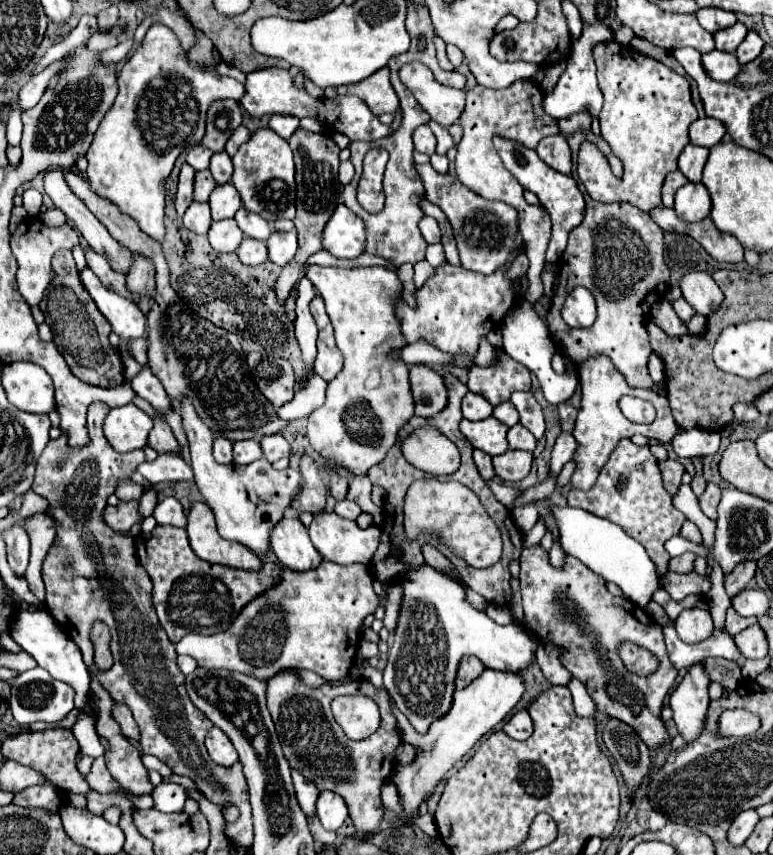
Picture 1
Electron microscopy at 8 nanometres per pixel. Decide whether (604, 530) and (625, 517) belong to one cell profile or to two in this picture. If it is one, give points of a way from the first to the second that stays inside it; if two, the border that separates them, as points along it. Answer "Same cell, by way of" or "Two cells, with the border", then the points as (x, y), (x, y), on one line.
Two cells, with the border (585, 511), (620, 525), (629, 536), (632, 536), (638, 542)

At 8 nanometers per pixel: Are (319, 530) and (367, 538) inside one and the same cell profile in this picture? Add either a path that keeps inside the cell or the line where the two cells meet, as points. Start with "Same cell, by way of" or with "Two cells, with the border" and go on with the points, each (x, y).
Same cell, by way of (340, 541)

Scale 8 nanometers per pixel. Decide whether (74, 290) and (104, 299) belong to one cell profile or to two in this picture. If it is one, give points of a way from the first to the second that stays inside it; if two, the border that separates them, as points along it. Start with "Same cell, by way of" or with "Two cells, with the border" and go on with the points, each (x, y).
Two cells, with the border (79, 273), (80, 279), (93, 298), (95, 305), (100, 313), (104, 315), (106, 321), (110, 323), (111, 331)

